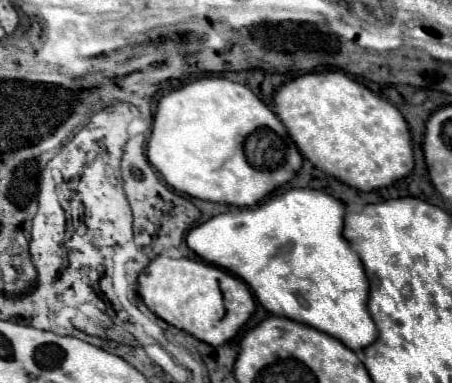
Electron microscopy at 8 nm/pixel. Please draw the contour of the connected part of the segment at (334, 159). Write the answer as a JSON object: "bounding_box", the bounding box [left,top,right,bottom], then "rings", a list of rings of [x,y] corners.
{"bounding_box":[275,72,413,192],"rings":[[[309,72],[275,92],[275,112],[303,158],[363,192],[391,186],[413,170],[411,132],[399,110],[343,72]]]}

